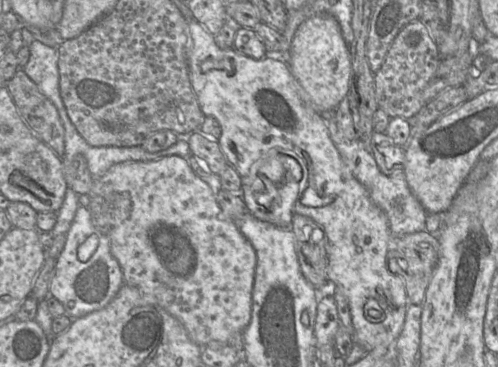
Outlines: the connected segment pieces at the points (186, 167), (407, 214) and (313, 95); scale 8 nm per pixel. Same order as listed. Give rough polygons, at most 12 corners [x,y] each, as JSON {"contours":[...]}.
{"contours":[[[186,158],[116,164],[88,209],[124,283],[201,347],[256,266]],[[322,116],[342,161],[386,214],[391,234],[425,230],[429,213],[403,170],[383,173],[370,146]],[[308,16],[285,61],[317,111],[348,95],[351,54],[333,16]]]}

